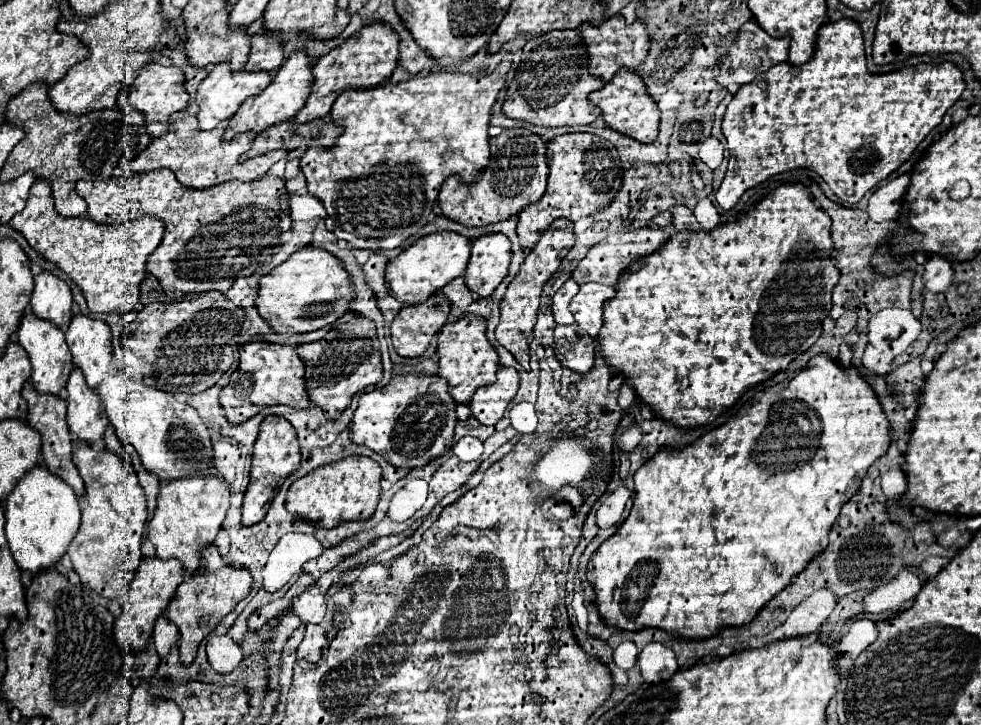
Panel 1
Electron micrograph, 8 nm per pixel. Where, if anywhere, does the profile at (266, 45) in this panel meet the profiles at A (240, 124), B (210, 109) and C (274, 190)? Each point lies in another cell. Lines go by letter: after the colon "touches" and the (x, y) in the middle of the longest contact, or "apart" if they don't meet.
A: touches (280, 66)
B: touches (258, 69)
C: apart

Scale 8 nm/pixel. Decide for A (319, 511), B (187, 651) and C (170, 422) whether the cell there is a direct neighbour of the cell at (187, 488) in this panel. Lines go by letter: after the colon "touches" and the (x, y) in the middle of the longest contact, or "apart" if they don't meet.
A: apart
B: touches (200, 558)
C: touches (187, 476)

